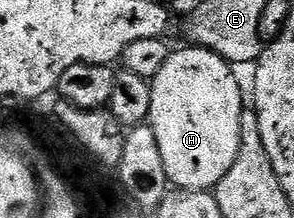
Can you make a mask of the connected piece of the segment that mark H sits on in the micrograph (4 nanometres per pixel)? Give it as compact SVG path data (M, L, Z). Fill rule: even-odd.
M186 45L183 51L171 50L164 69L156 73L152 89L152 109L148 124L155 131L163 157L164 173L175 188L183 191L210 191L232 169L242 144L242 87L234 76L235 68L214 51Z

